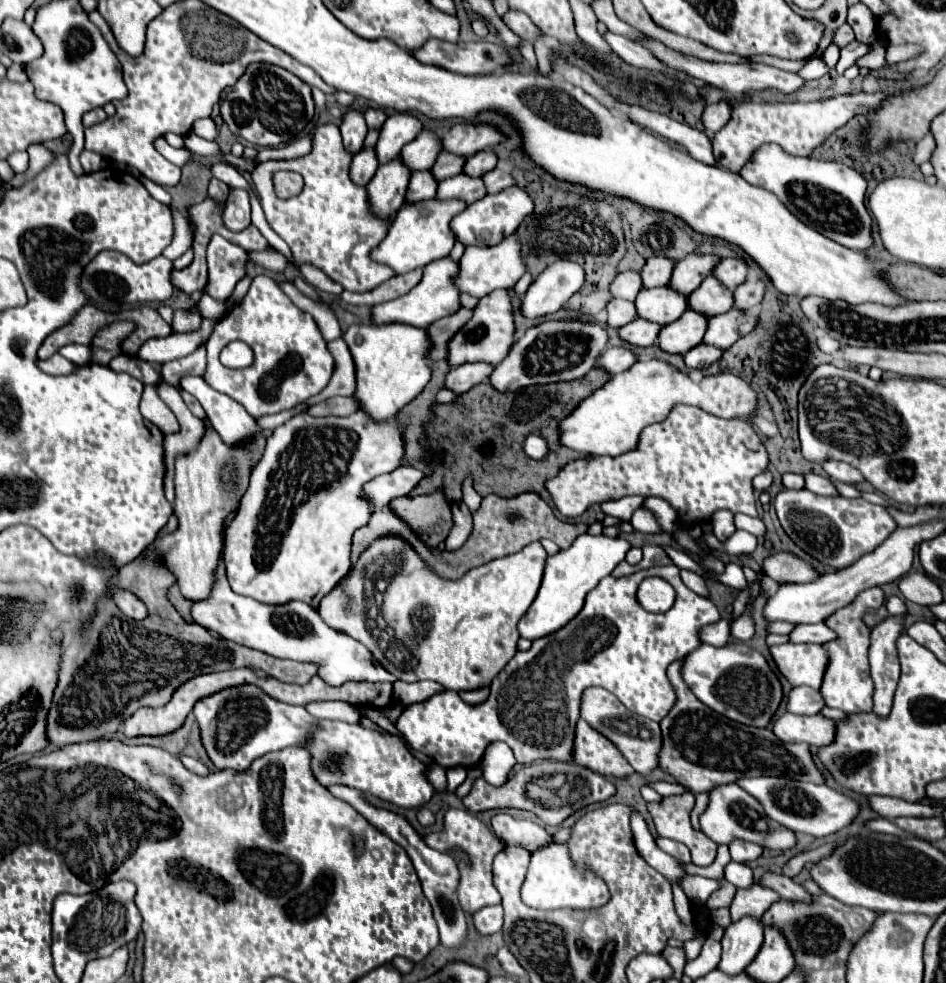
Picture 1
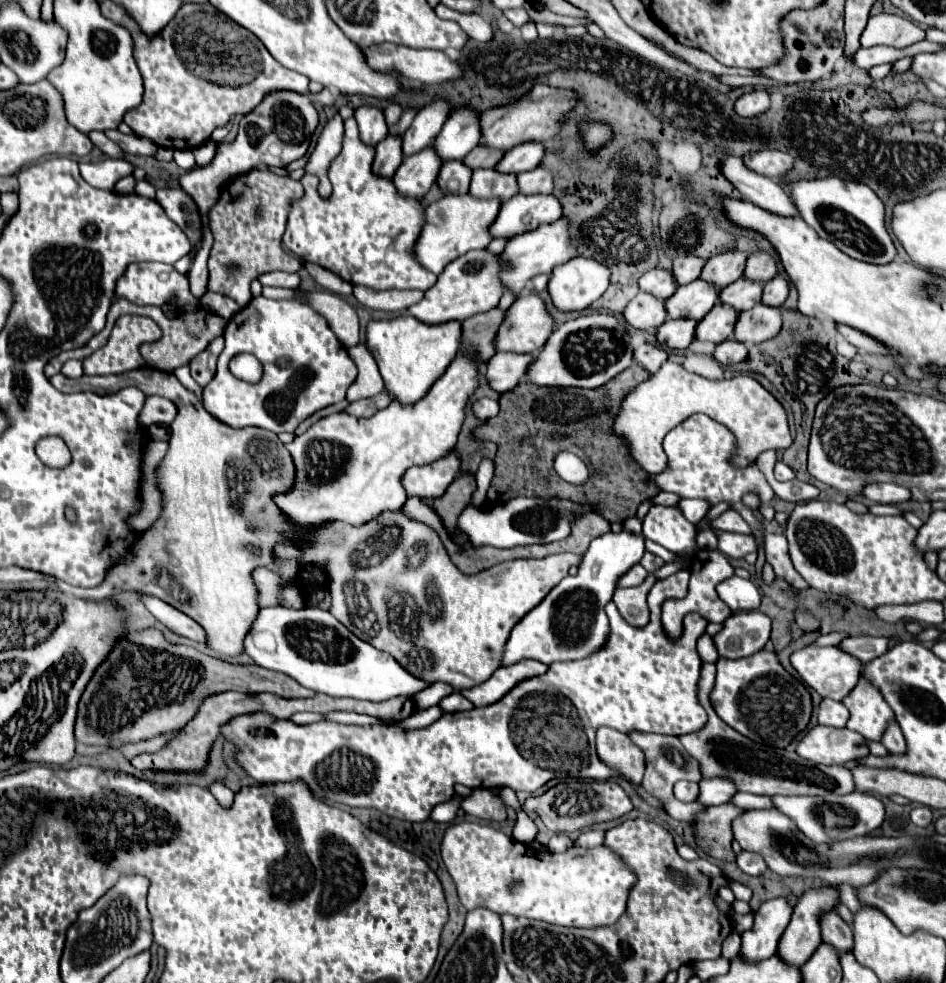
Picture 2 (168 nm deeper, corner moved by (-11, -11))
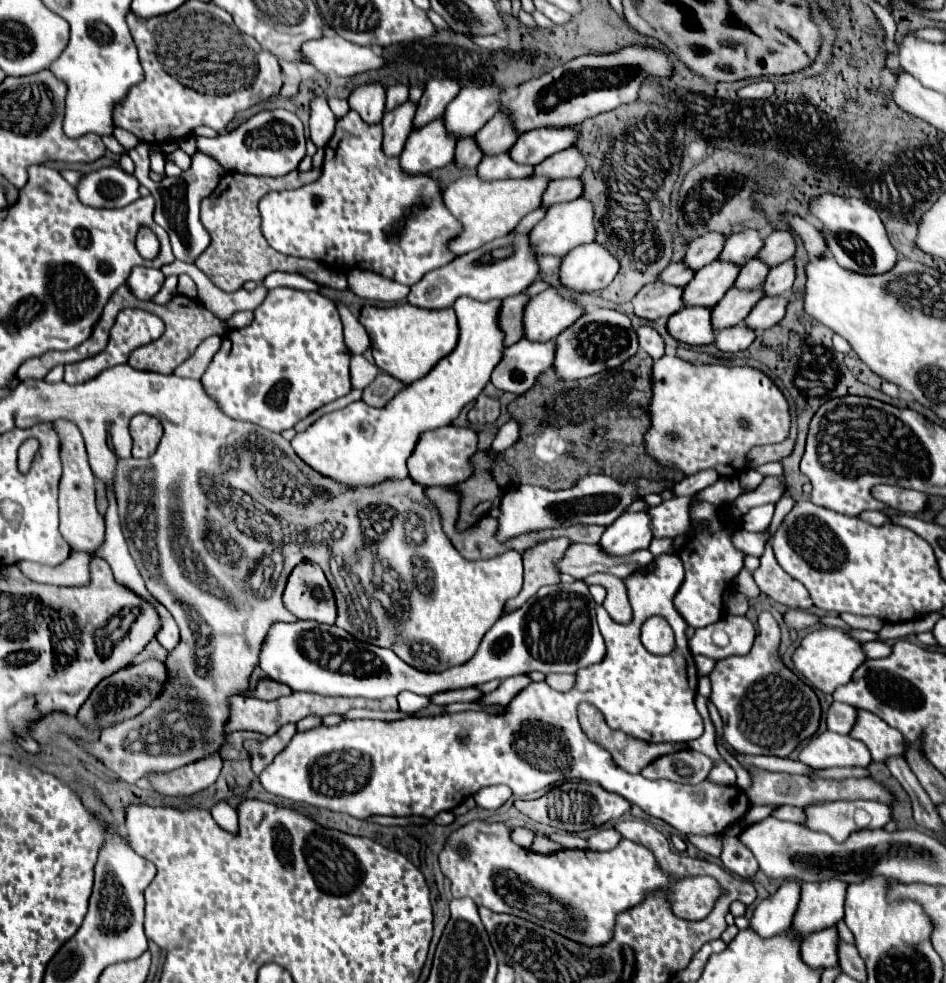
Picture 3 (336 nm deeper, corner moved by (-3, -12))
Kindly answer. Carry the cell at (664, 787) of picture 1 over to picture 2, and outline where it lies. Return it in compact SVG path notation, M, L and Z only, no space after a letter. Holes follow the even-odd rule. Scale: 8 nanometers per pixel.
M736 793L730 799L730 803L736 807L742 807L742 809L768 809L768 807L772 807L772 801L768 797L756 797L750 793Z

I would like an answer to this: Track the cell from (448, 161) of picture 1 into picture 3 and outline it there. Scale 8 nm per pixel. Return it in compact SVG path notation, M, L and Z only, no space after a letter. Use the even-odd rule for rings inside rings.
M500 110L484 124L484 128L476 134L476 140L480 148L484 148L484 154L500 154L510 150L516 144L518 136L520 132L516 132L508 112Z

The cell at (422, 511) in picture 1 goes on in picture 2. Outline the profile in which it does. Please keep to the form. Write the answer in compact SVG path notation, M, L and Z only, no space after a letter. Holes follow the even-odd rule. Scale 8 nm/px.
M464 473L464 475L454 479L454 483L448 487L448 491L440 499L428 499L426 501L426 505L432 507L440 515L446 531L450 533L450 537L456 545L466 545L466 541L468 541L468 537L458 529L456 519L458 519L460 511L472 501L474 489L476 489L474 477Z

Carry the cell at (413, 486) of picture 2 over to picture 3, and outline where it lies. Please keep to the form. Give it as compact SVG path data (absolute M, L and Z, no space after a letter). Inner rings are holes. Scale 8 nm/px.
M446 426L422 432L418 438L418 444L408 458L408 472L412 480L418 480L418 484L424 486L442 486L442 484L460 484L468 480L474 472L474 466L470 458L478 450L478 434L472 428L458 428L458 426Z

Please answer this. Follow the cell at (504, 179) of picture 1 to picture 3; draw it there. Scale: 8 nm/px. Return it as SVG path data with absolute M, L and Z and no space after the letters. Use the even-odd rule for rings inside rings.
M568 148L538 164L534 174L544 174L550 176L550 180L554 180L562 176L580 176L584 170L586 170L584 154L578 152L576 148Z

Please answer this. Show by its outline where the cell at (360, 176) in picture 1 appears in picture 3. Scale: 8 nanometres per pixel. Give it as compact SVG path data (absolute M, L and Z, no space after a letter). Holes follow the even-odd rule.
M406 100L398 108L384 114L384 120L382 120L382 126L384 126L384 152L388 156L400 156L400 152L404 148L404 142L406 142L408 134L414 128L412 120L414 120L416 108L418 108L418 104Z

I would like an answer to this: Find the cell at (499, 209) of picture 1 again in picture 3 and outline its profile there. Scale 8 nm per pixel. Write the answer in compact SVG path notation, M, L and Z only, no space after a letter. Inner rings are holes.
M560 178L560 180L552 180L548 184L548 190L544 192L542 198L542 206L550 208L556 202L568 202L578 198L584 192L584 182L580 178Z

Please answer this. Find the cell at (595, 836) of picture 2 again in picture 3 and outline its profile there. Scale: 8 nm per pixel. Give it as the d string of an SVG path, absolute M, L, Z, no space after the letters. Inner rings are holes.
M610 828L610 830L600 830L596 832L594 836L588 838L590 842L590 848L592 850L612 850L614 846L618 846L618 842L622 840L622 834L616 830L616 828Z

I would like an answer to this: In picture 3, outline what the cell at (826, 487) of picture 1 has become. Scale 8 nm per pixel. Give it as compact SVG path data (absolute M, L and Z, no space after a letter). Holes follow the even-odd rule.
M868 510L868 512L862 512L860 518L862 518L864 522L874 524L874 526L886 526L886 524L892 524L890 516L884 514L884 512L872 512L872 510Z

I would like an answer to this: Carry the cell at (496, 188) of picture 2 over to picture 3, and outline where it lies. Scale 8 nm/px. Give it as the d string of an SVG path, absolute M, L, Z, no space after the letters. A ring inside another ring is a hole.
M508 152L496 154L496 156L484 156L484 160L478 166L478 176L482 180L504 180L504 178L524 178L532 176L534 166L518 164L510 158Z

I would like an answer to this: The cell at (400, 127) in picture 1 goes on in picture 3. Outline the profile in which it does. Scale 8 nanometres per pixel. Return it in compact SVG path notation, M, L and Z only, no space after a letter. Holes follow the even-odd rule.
M448 78L428 80L424 96L418 102L414 128L420 128L420 126L444 116L446 106L450 104L452 98L458 96L458 92L460 92L460 86L456 80L448 80Z

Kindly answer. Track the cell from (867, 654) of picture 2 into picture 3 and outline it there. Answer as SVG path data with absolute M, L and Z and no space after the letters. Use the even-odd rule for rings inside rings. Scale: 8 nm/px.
M866 642L864 652L868 658L886 658L892 654L892 646L888 642Z

